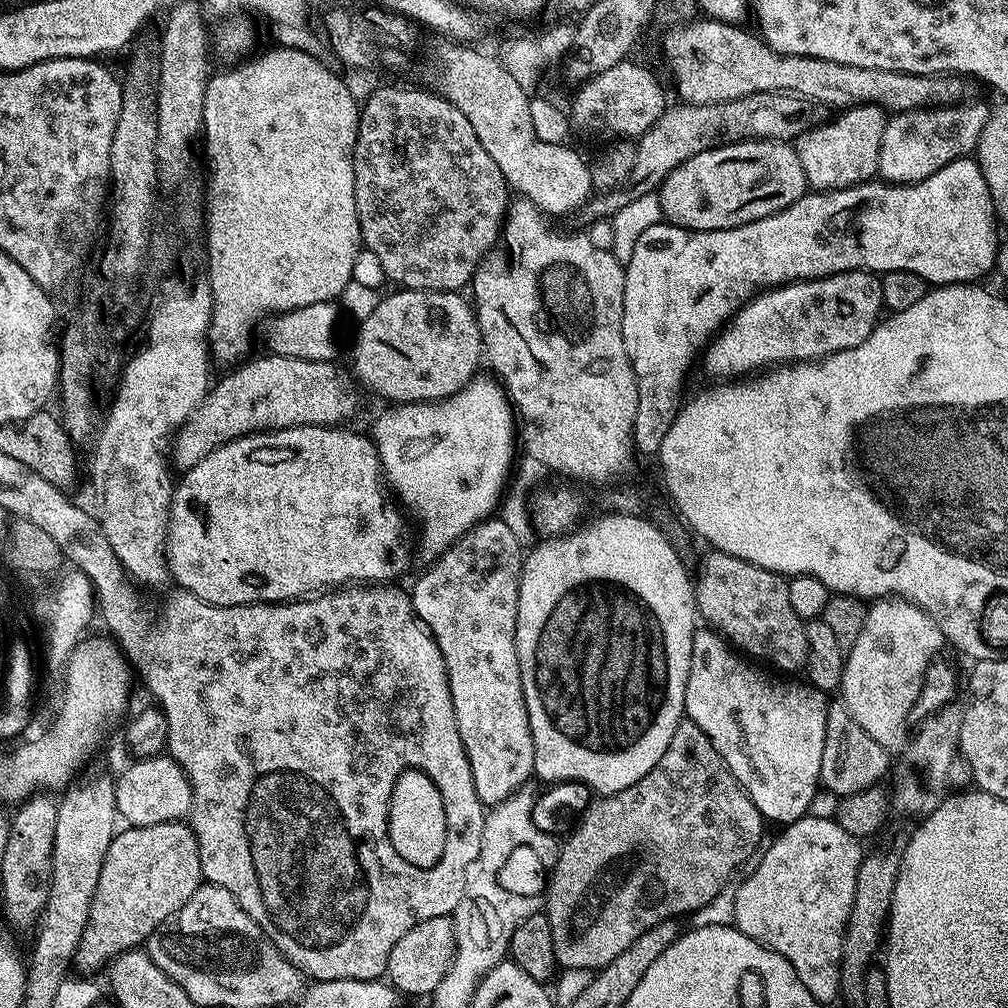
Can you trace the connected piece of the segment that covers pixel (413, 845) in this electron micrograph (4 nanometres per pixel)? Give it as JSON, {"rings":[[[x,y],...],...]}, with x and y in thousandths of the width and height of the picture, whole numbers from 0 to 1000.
{"rings":[[[414,762],[400,766],[387,788],[385,830],[395,851],[403,851],[407,859],[431,859],[438,851],[438,843],[442,843],[442,804],[438,800],[438,788],[428,772]]]}

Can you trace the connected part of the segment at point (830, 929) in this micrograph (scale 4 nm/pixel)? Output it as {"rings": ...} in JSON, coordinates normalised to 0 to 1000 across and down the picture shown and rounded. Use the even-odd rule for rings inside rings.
{"rings":[[[800,809],[797,810],[796,813],[790,813],[788,816],[781,818],[781,820],[779,820],[775,825],[778,826],[776,826],[762,842],[760,842],[761,840],[757,842],[755,851],[751,855],[748,864],[741,866],[741,868],[737,870],[739,873],[736,875],[733,874],[733,876],[730,877],[730,890],[728,891],[728,917],[729,920],[734,922],[736,927],[740,927],[744,931],[748,931],[752,936],[758,937],[761,940],[768,941],[772,946],[776,946],[776,950],[780,950],[780,954],[784,954],[784,958],[788,958],[788,962],[792,966],[792,970],[796,970],[796,978],[800,978],[800,982],[804,982],[804,986],[808,986],[808,990],[812,990],[812,994],[814,998],[821,998],[821,995],[823,995],[825,991],[830,991],[830,989],[833,988],[833,955],[835,954],[835,938],[837,938],[837,928],[839,927],[839,919],[841,918],[841,912],[843,911],[843,903],[847,899],[847,879],[851,875],[851,863],[853,862],[853,856],[856,855],[858,851],[859,845],[858,842],[853,842],[856,841],[854,834],[848,833],[848,831],[843,827],[839,827],[839,823],[835,823],[835,819],[831,819],[828,813],[812,812]]]}

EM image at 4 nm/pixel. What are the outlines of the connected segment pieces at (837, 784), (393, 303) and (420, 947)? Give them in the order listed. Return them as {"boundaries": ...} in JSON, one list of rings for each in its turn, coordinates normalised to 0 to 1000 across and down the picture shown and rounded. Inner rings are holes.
{"boundaries":[[[[829,696],[821,703],[819,712],[819,736],[815,740],[815,764],[813,765],[814,779],[830,792],[851,788],[851,784],[870,781],[877,769],[883,766],[883,747],[837,703],[836,697]],[[882,754],[882,758],[881,758]]],[[[416,286],[389,288],[372,305],[371,310],[356,318],[357,330],[349,345],[350,374],[362,386],[374,389],[381,397],[393,401],[419,401],[430,397],[443,397],[451,389],[457,389],[478,365],[481,352],[480,336],[476,334],[476,324],[472,322],[469,303],[451,290],[418,290]]],[[[448,909],[423,911],[423,915],[415,915],[415,919],[403,923],[403,927],[399,927],[395,935],[391,935],[391,942],[387,942],[383,968],[394,985],[401,987],[402,984],[405,988],[425,990],[433,983],[435,974],[438,974],[451,947],[452,932]]]]}

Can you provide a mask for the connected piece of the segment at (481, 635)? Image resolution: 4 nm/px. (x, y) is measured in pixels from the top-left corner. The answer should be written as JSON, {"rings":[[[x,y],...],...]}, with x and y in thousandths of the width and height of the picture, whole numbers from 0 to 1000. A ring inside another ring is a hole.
{"rings":[[[485,514],[477,518],[477,520],[471,520],[462,530],[458,530],[449,538],[449,540],[443,544],[440,549],[436,552],[434,556],[428,557],[424,561],[425,564],[418,569],[413,575],[413,580],[407,583],[407,590],[409,592],[409,599],[415,599],[421,607],[421,611],[425,613],[431,613],[429,611],[429,605],[438,605],[438,609],[446,609],[446,615],[448,615],[448,623],[452,621],[452,637],[448,633],[448,637],[440,639],[438,647],[442,647],[442,661],[446,661],[448,667],[444,673],[450,673],[450,685],[446,685],[446,692],[450,696],[450,716],[454,720],[454,728],[458,732],[460,737],[460,743],[462,744],[462,752],[466,756],[466,768],[470,768],[470,784],[474,784],[474,792],[482,800],[489,800],[497,798],[502,792],[506,792],[510,787],[516,785],[525,777],[524,773],[529,773],[530,767],[528,761],[530,760],[530,732],[526,728],[526,716],[524,715],[524,709],[522,708],[522,696],[520,695],[520,689],[518,688],[518,669],[516,668],[516,658],[514,657],[514,645],[512,644],[512,614],[514,613],[514,585],[516,584],[516,566],[520,563],[521,549],[516,544],[513,535],[509,533],[509,528],[502,522],[501,518],[497,514]],[[425,591],[435,591],[435,595],[438,599],[433,599],[433,593],[431,593],[431,599],[425,599],[423,595]],[[466,603],[472,603],[476,605],[478,609],[478,621],[476,623],[466,623],[468,615],[466,615]]]}

